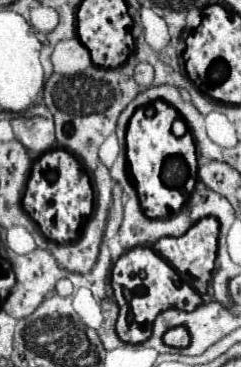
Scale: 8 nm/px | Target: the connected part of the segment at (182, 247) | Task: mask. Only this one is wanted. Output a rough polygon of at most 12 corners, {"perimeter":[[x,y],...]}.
{"perimeter":[[201,218],[153,250],[199,294],[217,256],[219,222]]}

